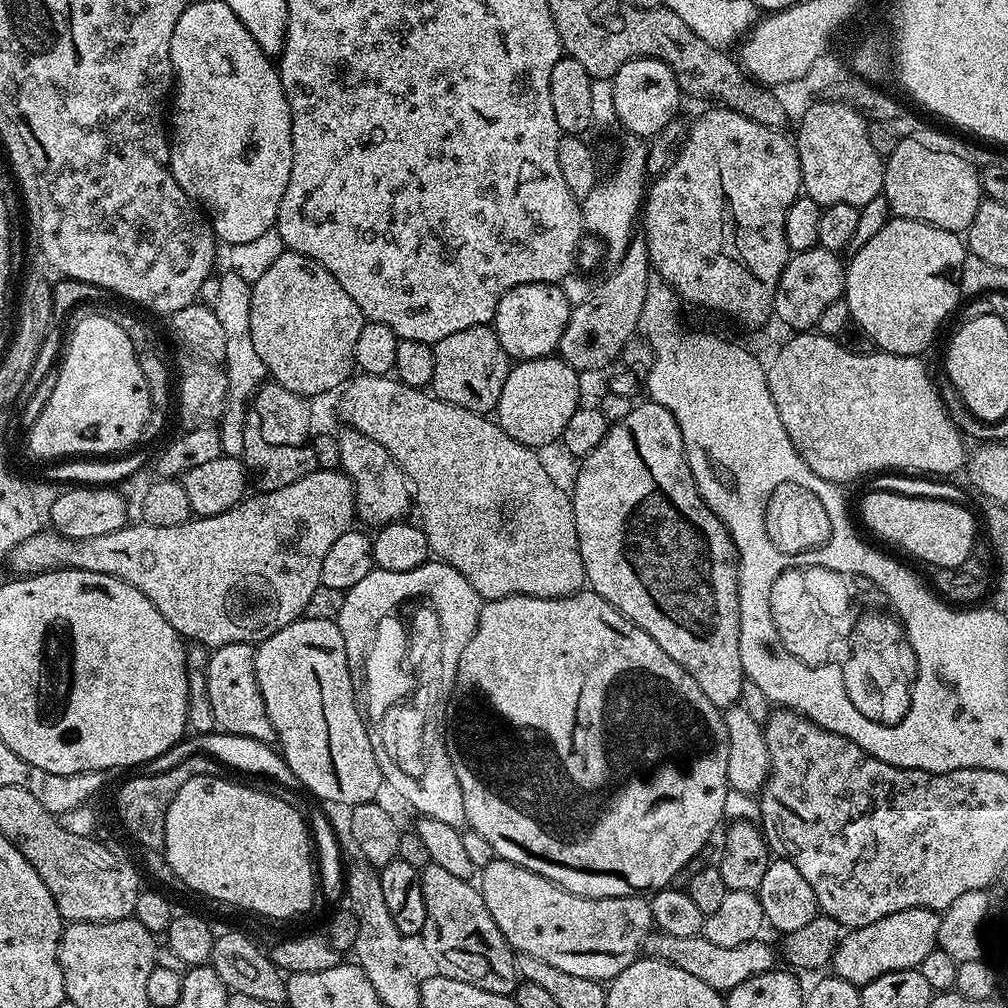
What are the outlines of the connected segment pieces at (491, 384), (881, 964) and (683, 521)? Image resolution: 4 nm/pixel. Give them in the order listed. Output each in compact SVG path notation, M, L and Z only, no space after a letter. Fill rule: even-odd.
M483 324L470 326L470 330L458 330L458 334L450 334L433 344L432 353L434 378L430 385L431 395L471 412L488 414L495 409L510 367L510 358L498 342L495 327Z
M915 908L878 918L878 922L870 922L870 926L845 931L832 955L831 971L846 982L863 986L894 970L919 969L922 958L938 946L940 917L941 913L932 912L929 908Z
M637 403L630 410L630 414L626 414L626 418L608 425L608 432L602 442L598 442L598 446L594 446L590 455L583 457L579 464L576 485L570 488L570 495L574 526L578 530L578 550L582 550L582 566L587 587L606 598L606 602L610 602L610 606L614 606L627 620L646 630L646 634L650 634L650 638L654 638L654 642L658 642L658 646L662 646L662 650L666 650L666 654L670 654L670 658L674 658L674 662L678 662L678 666L682 666L682 670L686 670L686 674L690 674L694 682L698 682L698 690L702 690L702 694L706 694L706 698L710 698L716 708L723 710L733 707L739 701L742 682L746 678L740 657L740 556L726 526L706 506L702 494L698 494L698 486L686 462L682 434L678 430L674 414L670 414L670 410L666 410L666 406L661 404Z

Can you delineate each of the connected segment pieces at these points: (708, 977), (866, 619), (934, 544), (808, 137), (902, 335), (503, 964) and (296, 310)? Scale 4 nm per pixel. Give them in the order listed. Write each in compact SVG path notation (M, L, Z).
M659 930L649 932L644 943L643 955L666 962L670 966L678 966L678 970L686 970L686 974L694 974L694 978L706 982L706 986L721 994L731 992L734 986L758 974L773 971L778 964L777 949L773 945L771 948L764 938L742 942L742 946L714 946L714 942L710 942L703 934L690 938L677 938L675 934L666 934Z
M870 614L860 615L853 623L849 649L855 654L876 654L876 658L868 656L866 664L866 682L862 682L862 672L852 674L852 678L860 678L860 694L850 694L850 702L858 706L858 714L867 720L879 724L896 724L910 710L912 705L912 681L916 679L916 655L904 633L904 625L893 615Z
M869 490L860 500L860 516L874 535L932 564L933 569L953 568L973 555L978 520L972 517L971 510L964 504L927 500L925 496L907 496L901 492Z
M821 98L817 104L810 105L801 114L794 143L798 150L798 162L802 174L802 192L803 195L814 198L814 202L818 202L821 209L839 204L861 209L866 206L866 202L870 202L870 198L883 193L884 160L874 150L874 146L870 146L868 125L868 121L863 116L840 100Z
M889 219L888 224L882 226L882 230L878 230L878 234L874 234L874 238L870 238L870 242L866 242L866 246L862 246L862 250L851 253L850 259L852 261L850 259L847 261L844 274L844 295L842 298L850 306L851 323L855 327L862 329L876 343L877 349L881 352L889 352L895 356L920 356L924 354L924 351L928 348L928 343L935 338L936 331L940 328L940 323L955 310L956 303L961 303L959 271L965 255L965 241L955 232L935 228L917 220Z
M434 863L419 869L422 898L426 902L426 922L422 933L424 948L428 956L437 964L441 973L458 978L462 982L470 982L482 990L490 990L490 994L512 996L518 983L516 956L514 949L508 945L502 930L490 918L490 910L486 910L486 902L482 898L479 887L472 880L457 878L449 874L443 866Z
M284 251L274 261L274 266L252 285L250 338L254 338L254 350L258 350L258 358L262 358L268 376L275 383L305 398L332 392L349 383L356 368L354 346L358 346L358 334L362 334L365 322L358 302L338 286L334 274L297 252Z

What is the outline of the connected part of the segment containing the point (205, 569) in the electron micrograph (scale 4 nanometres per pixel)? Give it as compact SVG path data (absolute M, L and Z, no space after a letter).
M321 468L314 474L306 474L306 478L298 478L298 482L290 482L290 486L282 486L282 490L255 495L249 495L222 514L196 516L178 526L150 526L143 522L129 522L122 530L114 530L114 534L98 534L98 538L66 538L51 530L41 530L12 550L10 562L12 562L13 570L16 571L13 573L25 577L37 572L54 572L58 568L73 568L74 570L90 570L94 574L110 574L138 590L142 590L142 594L146 594L146 598L150 598L150 602L154 602L154 606L162 614L162 618L166 618L166 622L170 622L170 626L174 626L176 633L185 641L204 644L209 650L215 650L227 644L257 646L282 630L283 627L290 626L291 623L304 616L306 602L310 602L314 590L318 590L321 586L322 558L326 558L326 554L330 551L330 546L334 546L335 540L342 538L342 534L353 527L352 520L355 521L357 515L356 491L352 485L352 479L342 470L331 472Z

